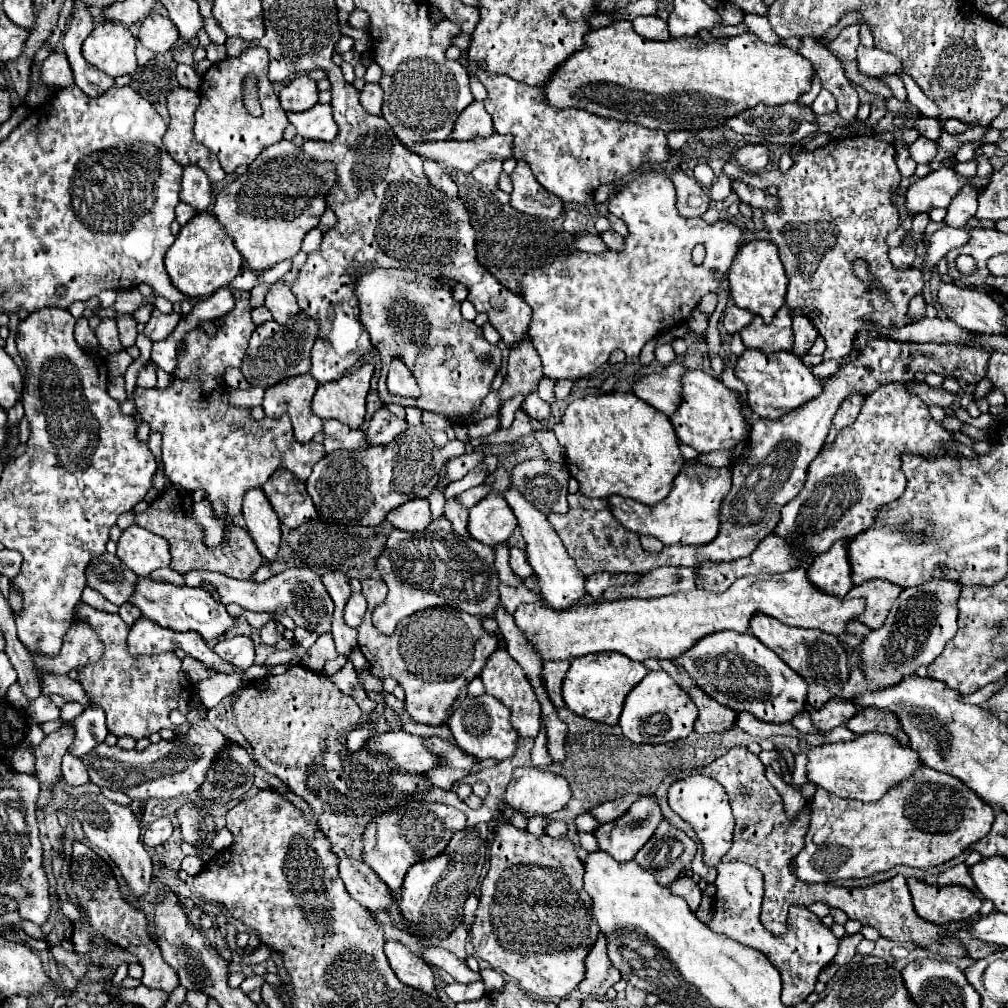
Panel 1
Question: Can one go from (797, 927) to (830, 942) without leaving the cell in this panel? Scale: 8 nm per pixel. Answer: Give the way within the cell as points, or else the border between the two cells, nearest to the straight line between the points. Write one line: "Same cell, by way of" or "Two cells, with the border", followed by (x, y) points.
Same cell, by way of (812, 935)

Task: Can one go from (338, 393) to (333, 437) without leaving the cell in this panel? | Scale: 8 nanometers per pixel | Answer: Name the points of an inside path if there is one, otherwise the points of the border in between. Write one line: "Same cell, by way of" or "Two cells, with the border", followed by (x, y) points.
Two cells, with the border (323, 421), (334, 419), (339, 420), (340, 422), (342, 422), (342, 424), (346, 424), (346, 426), (349, 426), (350, 428), (362, 428)

